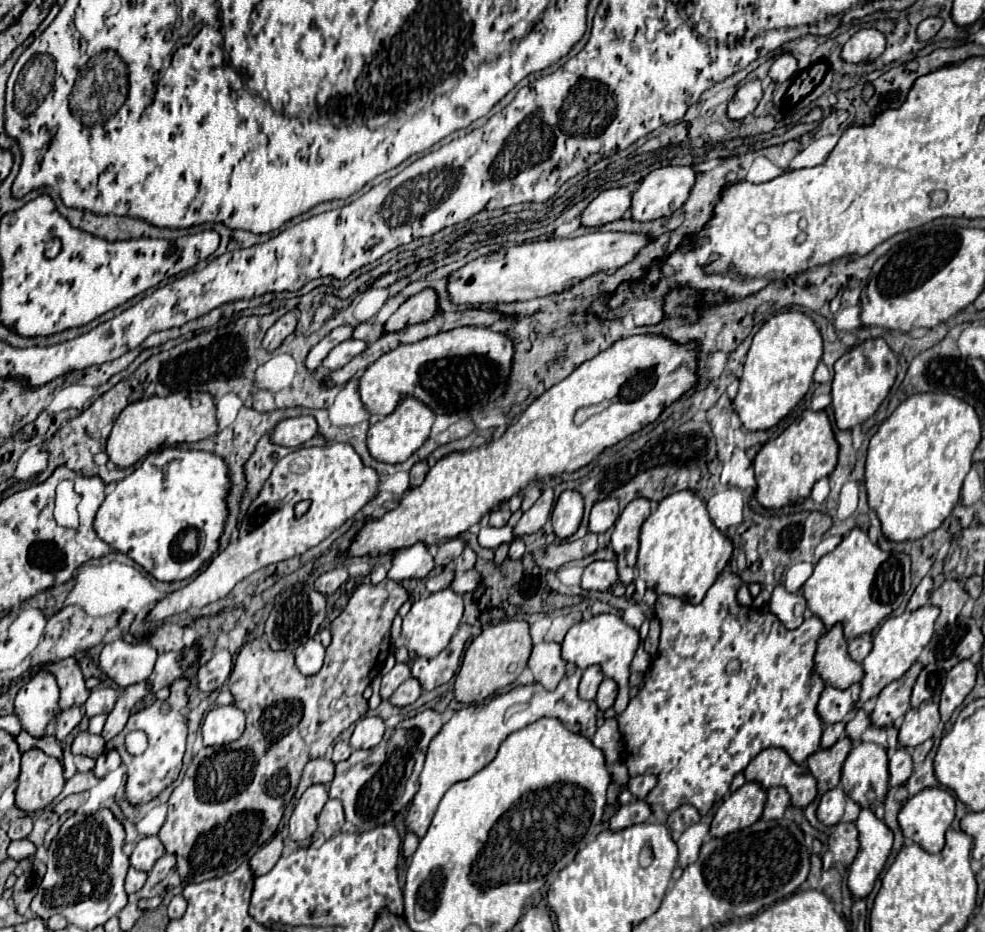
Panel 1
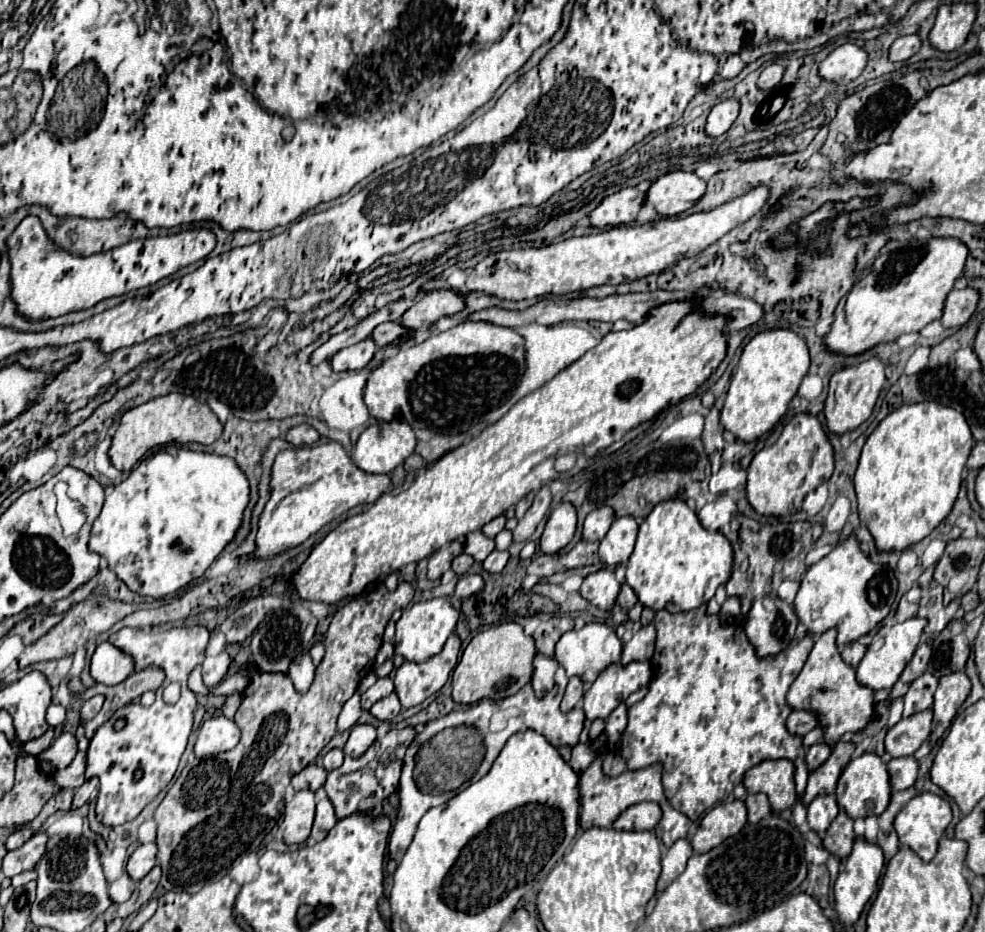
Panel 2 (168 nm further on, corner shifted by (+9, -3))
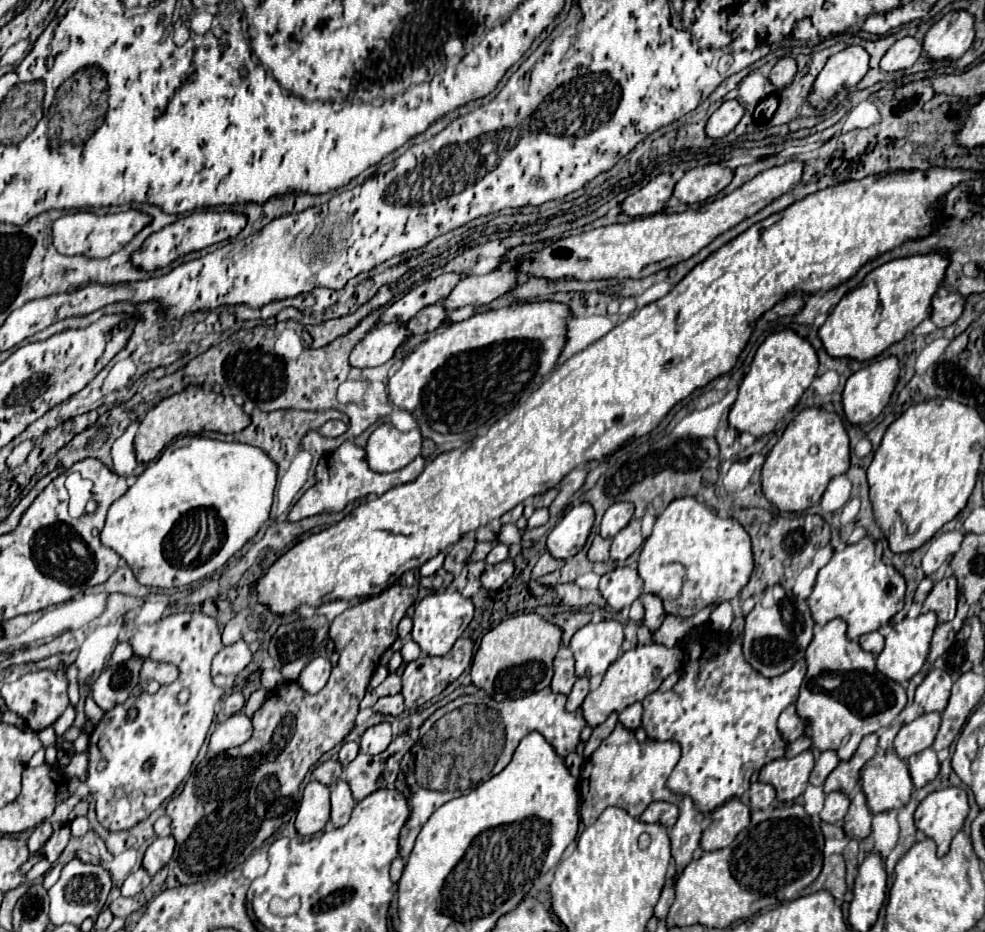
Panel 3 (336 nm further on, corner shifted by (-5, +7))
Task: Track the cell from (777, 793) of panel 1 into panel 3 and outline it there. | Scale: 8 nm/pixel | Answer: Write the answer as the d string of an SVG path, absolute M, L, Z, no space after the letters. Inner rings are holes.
M752 783L750 785L750 805L754 809L768 809L776 799L776 789L768 783Z

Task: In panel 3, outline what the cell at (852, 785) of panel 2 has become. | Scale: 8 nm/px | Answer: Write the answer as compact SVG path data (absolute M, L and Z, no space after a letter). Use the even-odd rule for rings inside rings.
M896 753L874 755L860 771L860 785L872 813L900 809L914 789L908 763Z

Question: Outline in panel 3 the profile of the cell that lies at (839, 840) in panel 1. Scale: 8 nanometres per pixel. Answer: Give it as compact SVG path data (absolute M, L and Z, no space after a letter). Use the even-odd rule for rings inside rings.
M858 791L852 799L852 805L844 817L844 833L848 837L858 837L866 839L870 835L870 823L872 823L872 813L866 805L866 797L862 791Z

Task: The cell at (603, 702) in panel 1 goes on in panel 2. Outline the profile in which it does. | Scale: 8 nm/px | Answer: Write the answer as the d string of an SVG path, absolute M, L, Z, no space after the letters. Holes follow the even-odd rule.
M651 661L631 662L627 666L622 663L608 665L584 693L582 703L586 719L606 719L630 693L650 683L654 667Z

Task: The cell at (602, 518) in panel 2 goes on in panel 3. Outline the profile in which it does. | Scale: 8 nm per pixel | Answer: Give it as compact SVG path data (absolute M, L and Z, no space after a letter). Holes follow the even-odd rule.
M614 503L606 509L604 517L602 517L602 525L600 525L600 535L602 537L614 537L624 525L628 525L628 521L632 519L634 513L634 505L632 503Z

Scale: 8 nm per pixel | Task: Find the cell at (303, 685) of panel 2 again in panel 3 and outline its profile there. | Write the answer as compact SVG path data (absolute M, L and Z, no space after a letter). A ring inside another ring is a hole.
M316 657L302 669L298 683L302 685L304 691L318 693L330 677L330 669L332 669L332 663L330 663L328 657Z

